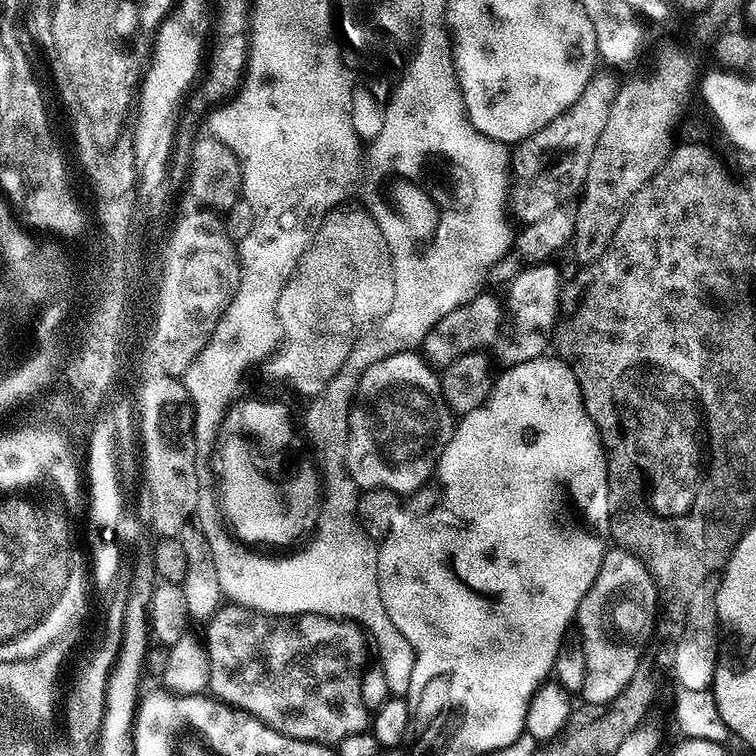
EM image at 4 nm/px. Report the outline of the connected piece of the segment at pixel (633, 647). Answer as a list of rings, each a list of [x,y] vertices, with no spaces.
[[[612,546],[604,553],[604,561],[598,570],[598,578],[586,590],[582,602],[576,611],[575,627],[580,627],[579,647],[584,649],[586,658],[586,682],[582,693],[584,704],[609,704],[641,671],[640,659],[644,656],[644,647],[654,640],[654,629],[658,619],[658,593],[656,583],[646,570],[643,562],[633,552],[625,548]]]

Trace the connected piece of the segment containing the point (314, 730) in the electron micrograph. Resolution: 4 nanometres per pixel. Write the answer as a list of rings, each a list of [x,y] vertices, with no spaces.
[[[235,602],[221,603],[206,624],[208,629],[208,642],[206,649],[208,653],[208,687],[207,691],[221,704],[245,712],[256,720],[260,720],[268,728],[273,728],[283,736],[289,736],[294,740],[307,740],[311,744],[327,744],[329,746],[339,745],[342,738],[350,734],[358,734],[365,731],[370,724],[370,708],[363,704],[360,679],[362,665],[360,662],[364,654],[365,633],[359,625],[347,620],[333,620],[331,616],[319,616],[313,612],[301,612],[298,616],[270,616],[266,612],[256,612],[247,608],[245,604]]]

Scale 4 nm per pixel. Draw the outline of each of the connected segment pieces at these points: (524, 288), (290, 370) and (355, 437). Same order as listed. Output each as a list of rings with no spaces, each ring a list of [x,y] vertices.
[[[555,263],[529,264],[521,267],[520,273],[507,285],[506,293],[506,336],[508,345],[504,352],[509,365],[530,362],[545,355],[554,340],[556,322],[560,314],[562,279]]]
[[[337,207],[324,217],[310,246],[294,265],[282,294],[278,294],[276,317],[280,323],[282,343],[262,368],[266,375],[288,382],[307,398],[317,397],[324,392],[365,329],[379,322],[390,306],[394,306],[394,270],[386,238],[382,238],[382,230],[378,230],[376,219],[369,216],[367,211],[360,209],[359,212],[356,208],[348,207]]]
[[[419,351],[399,352],[390,358],[382,358],[382,362],[374,362],[374,366],[362,374],[352,408],[348,411],[348,445],[344,463],[348,465],[357,489],[385,488],[407,498],[423,488],[433,479],[442,450],[446,450],[456,431],[456,421],[457,417],[442,394],[437,369]]]

